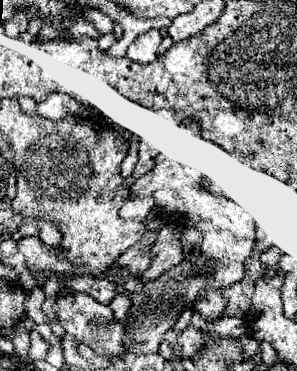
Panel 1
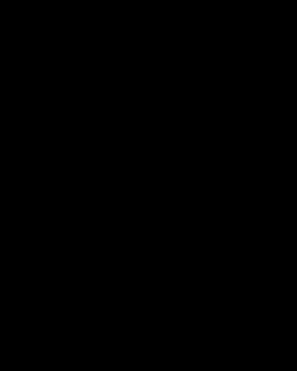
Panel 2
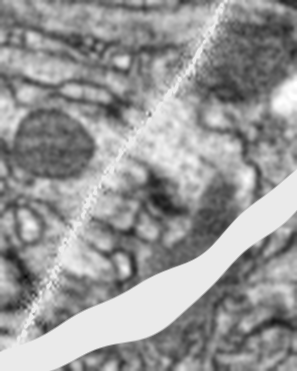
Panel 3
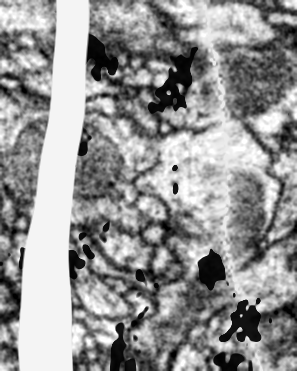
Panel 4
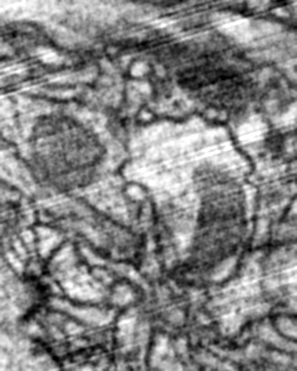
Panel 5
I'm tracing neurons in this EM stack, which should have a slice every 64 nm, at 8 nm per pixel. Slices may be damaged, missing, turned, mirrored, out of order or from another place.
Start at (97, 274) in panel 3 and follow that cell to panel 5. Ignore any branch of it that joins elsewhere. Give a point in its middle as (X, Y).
(70, 271)

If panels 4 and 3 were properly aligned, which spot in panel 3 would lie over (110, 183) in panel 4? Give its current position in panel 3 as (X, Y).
(81, 162)

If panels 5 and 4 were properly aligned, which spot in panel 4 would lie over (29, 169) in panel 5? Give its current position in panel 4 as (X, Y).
(12, 177)

